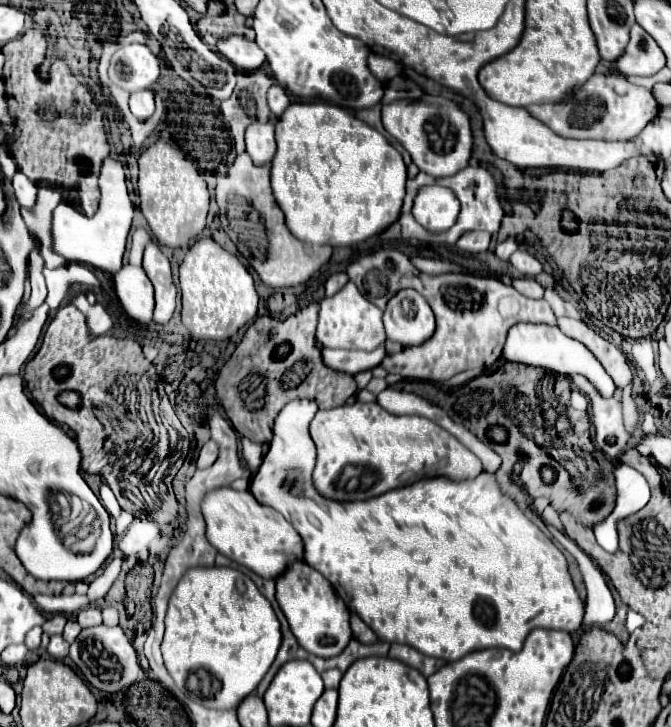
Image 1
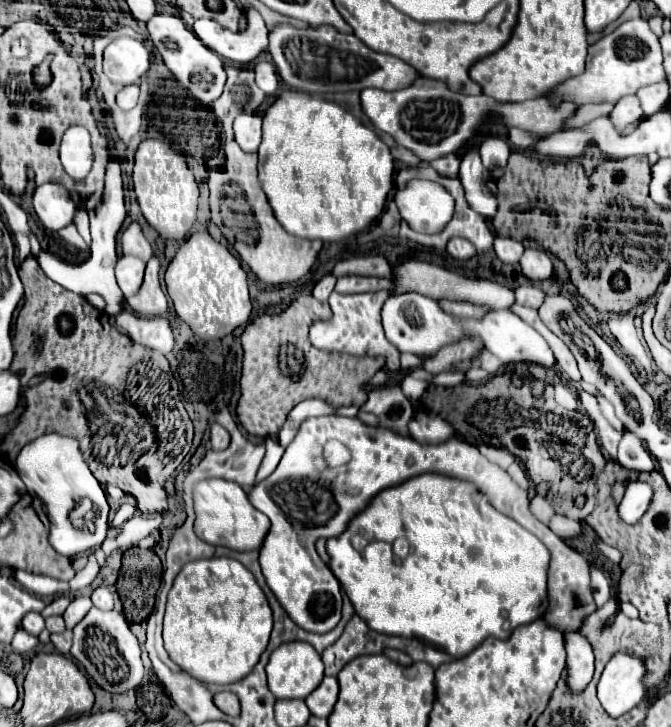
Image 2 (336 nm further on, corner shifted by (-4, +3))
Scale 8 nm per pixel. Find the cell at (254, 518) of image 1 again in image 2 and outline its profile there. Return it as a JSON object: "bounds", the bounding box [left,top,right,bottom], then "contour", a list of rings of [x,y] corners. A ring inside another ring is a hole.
{"bounds":[194,479,270,551],"contour":[[[224,479],[198,481],[194,485],[194,511],[196,511],[194,531],[202,541],[210,545],[222,545],[236,551],[260,549],[270,529],[268,517],[250,505],[248,495],[234,481],[224,481]]]}

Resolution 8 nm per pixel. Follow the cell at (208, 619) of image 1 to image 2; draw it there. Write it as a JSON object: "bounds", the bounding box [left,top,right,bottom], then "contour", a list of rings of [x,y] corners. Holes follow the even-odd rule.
{"bounds":[164,559,272,683],"contour":[[[196,559],[182,567],[168,593],[164,647],[188,675],[206,683],[234,683],[258,663],[272,631],[272,609],[254,575],[236,559]]]}

